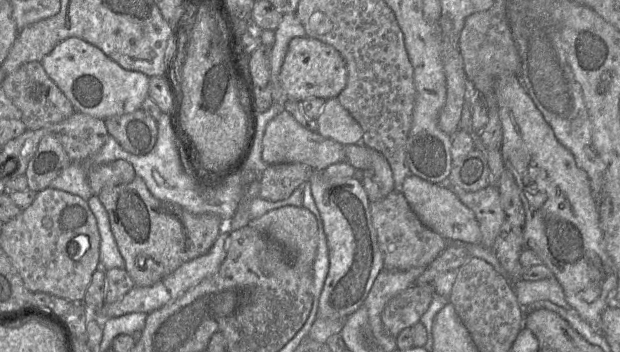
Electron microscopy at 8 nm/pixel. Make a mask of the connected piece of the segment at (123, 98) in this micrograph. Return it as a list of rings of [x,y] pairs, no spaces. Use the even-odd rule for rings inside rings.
[[[77,37],[67,38],[46,55],[41,64],[76,111],[105,120],[141,108],[148,97],[149,77],[122,68],[98,47]]]

